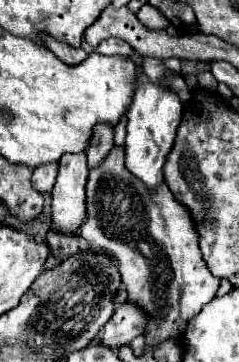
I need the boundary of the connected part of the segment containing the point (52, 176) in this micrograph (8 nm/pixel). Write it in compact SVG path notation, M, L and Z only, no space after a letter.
M58 162L36 166L34 168L34 176L32 176L32 186L42 194L50 192L54 182L56 182L56 174L58 174Z

